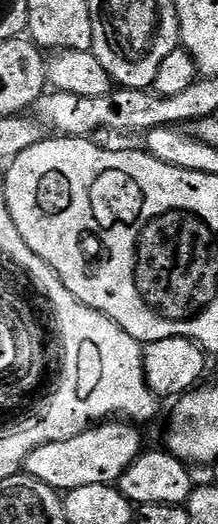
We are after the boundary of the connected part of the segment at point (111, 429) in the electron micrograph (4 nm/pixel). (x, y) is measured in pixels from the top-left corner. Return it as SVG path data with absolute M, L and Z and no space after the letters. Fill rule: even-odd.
M110 418L94 424L75 438L51 442L47 446L31 450L31 454L25 456L24 471L39 478L39 482L47 482L47 486L58 490L96 484L116 485L127 470L127 466L131 466L131 462L135 462L135 458L143 451L141 432L137 428L140 427L121 418Z

